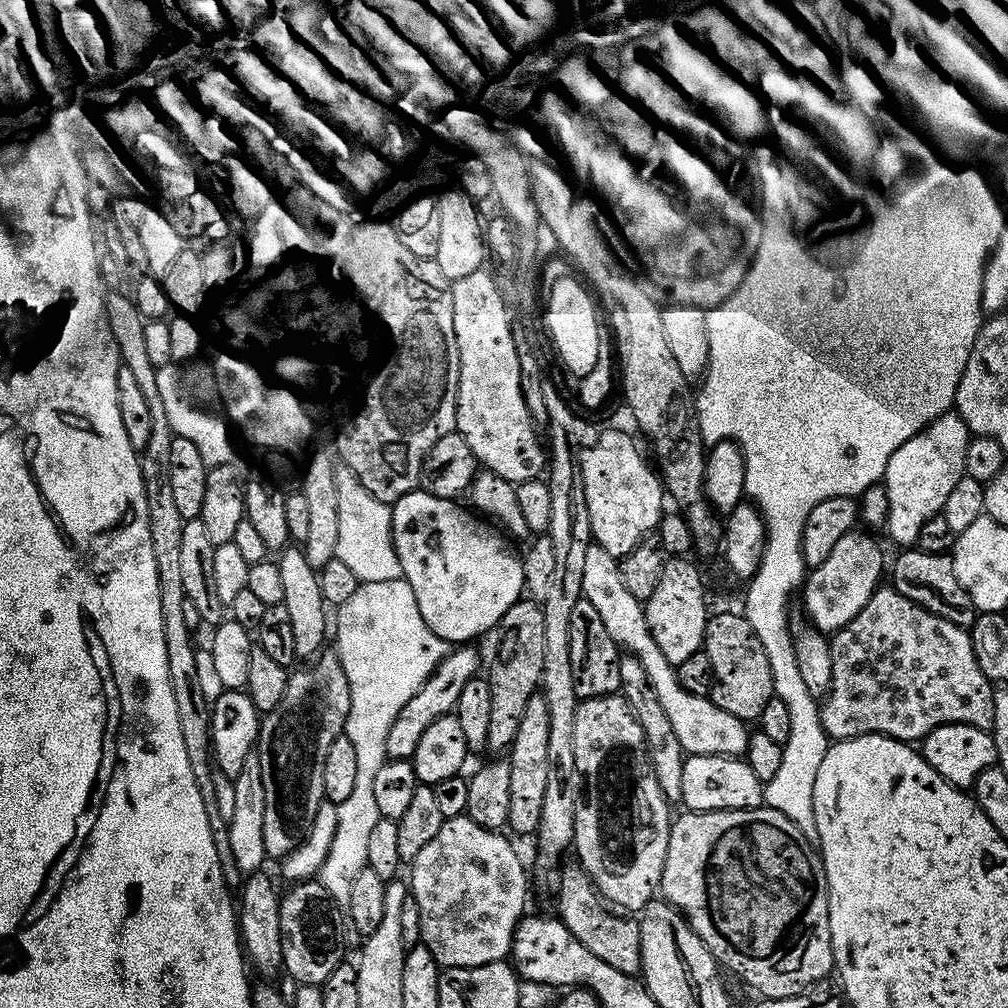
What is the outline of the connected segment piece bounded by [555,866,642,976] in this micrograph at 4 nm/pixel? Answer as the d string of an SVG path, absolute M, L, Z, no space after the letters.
M583 868L559 869L560 881L556 884L556 908L558 918L590 954L602 958L614 970L622 970L631 976L641 971L640 964L640 920L628 914L617 914L611 907L606 906L606 901L595 884L584 872Z

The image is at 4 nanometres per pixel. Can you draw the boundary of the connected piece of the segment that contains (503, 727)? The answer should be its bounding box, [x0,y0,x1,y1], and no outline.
[486,598,546,754]

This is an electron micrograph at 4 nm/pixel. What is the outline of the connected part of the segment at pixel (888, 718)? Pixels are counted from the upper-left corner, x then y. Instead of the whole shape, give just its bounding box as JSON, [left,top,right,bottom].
[788,586,994,742]

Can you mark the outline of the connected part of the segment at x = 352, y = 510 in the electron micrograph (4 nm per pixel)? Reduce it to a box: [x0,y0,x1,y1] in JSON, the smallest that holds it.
[336,468,401,582]

